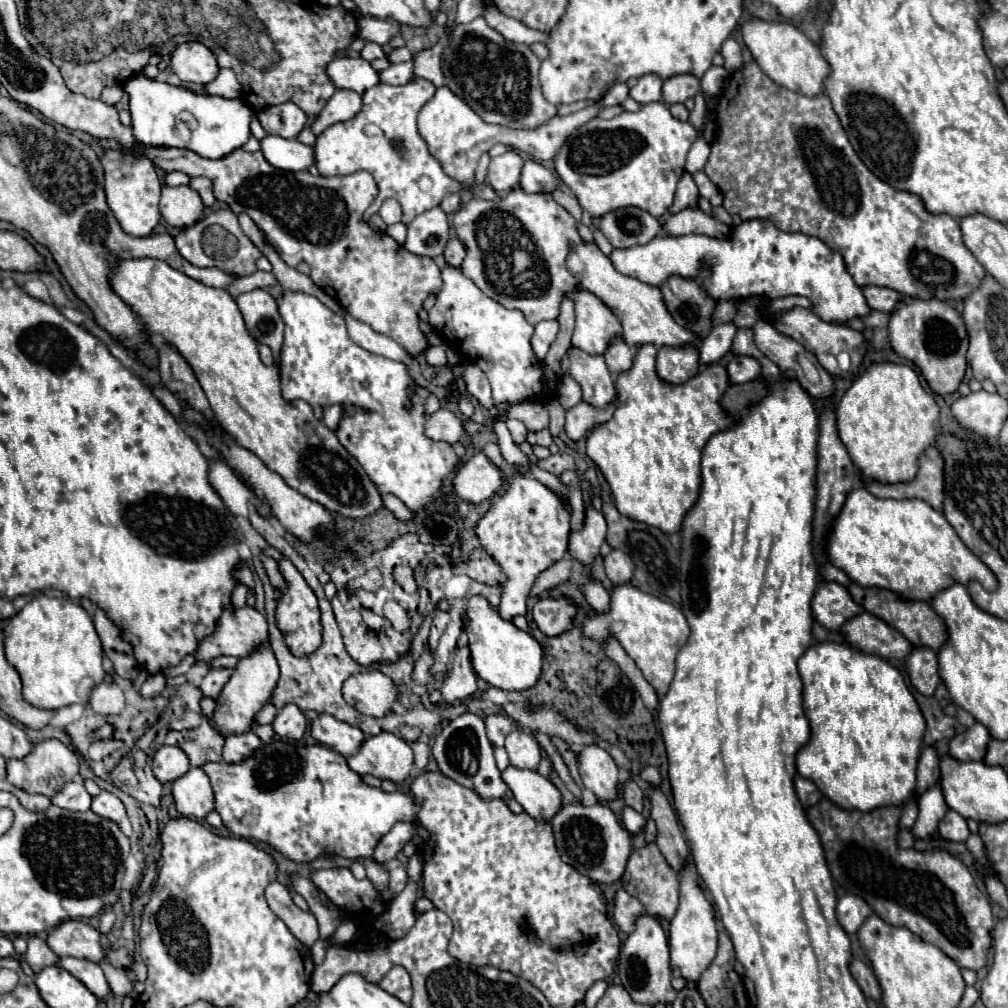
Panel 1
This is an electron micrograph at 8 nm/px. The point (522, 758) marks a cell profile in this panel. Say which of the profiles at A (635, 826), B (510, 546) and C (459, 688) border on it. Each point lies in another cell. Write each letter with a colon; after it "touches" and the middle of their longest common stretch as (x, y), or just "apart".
A: apart
B: apart
C: apart

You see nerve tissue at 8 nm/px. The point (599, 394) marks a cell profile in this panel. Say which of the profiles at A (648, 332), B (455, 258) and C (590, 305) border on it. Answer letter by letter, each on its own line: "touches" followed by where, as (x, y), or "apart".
A: apart
B: apart
C: touches (586, 351)

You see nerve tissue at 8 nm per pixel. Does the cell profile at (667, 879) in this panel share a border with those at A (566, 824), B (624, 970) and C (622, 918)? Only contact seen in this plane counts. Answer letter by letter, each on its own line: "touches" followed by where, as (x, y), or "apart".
A: touches (625, 865)
B: touches (654, 916)
C: touches (636, 898)

